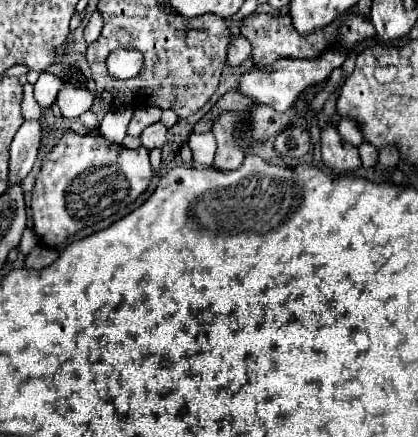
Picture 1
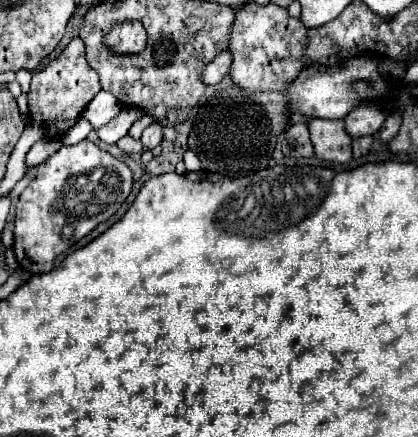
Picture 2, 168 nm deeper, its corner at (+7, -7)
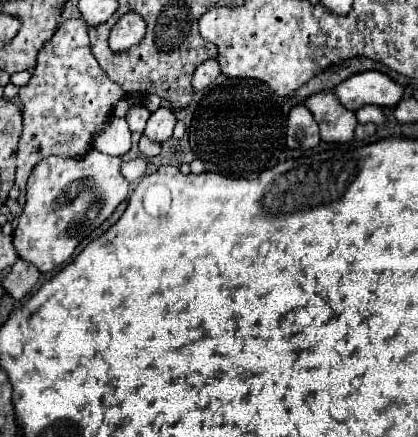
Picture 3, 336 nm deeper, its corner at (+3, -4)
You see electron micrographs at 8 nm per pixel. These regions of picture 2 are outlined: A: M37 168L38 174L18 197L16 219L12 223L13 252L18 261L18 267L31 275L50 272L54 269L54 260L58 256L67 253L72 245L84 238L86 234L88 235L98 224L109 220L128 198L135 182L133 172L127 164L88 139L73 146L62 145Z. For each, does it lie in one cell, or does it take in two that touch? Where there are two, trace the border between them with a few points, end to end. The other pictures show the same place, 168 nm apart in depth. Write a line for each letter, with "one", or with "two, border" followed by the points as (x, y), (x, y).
A: one

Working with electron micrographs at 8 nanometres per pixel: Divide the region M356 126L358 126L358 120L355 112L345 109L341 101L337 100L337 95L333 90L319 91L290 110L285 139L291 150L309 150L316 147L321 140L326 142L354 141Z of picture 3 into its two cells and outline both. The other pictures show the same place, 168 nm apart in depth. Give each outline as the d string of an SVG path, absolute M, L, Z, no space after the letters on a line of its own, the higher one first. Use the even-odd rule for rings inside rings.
M333 90L319 91L302 102L319 125L320 138L326 142L354 141L355 127L358 126L356 114L345 109Z
M302 103L290 110L285 139L291 150L309 150L321 142L319 125L310 110Z

